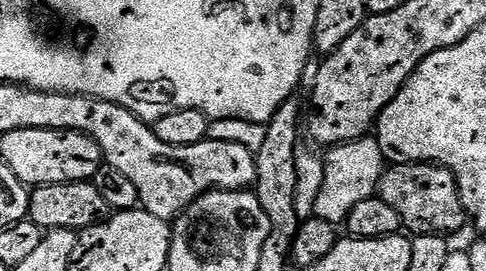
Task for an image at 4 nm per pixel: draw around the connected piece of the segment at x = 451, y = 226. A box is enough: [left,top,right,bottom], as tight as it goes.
[379,163,467,236]

